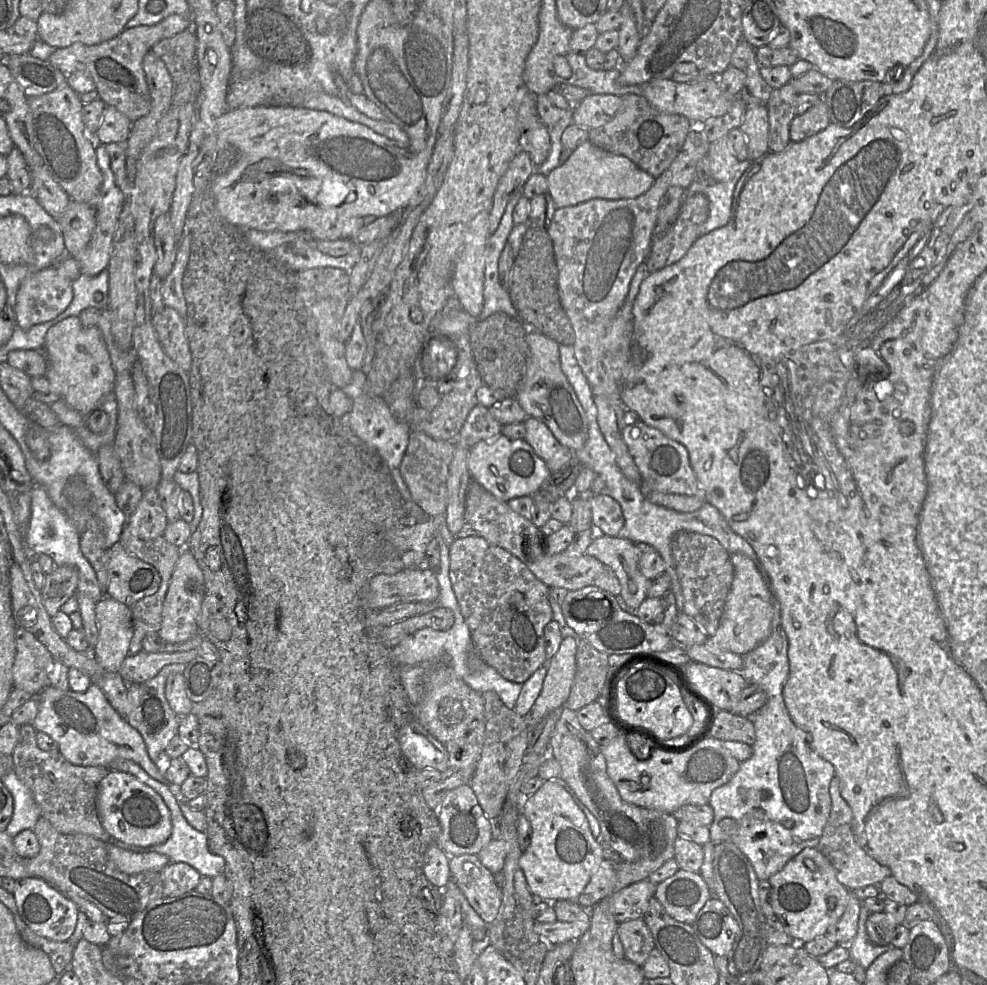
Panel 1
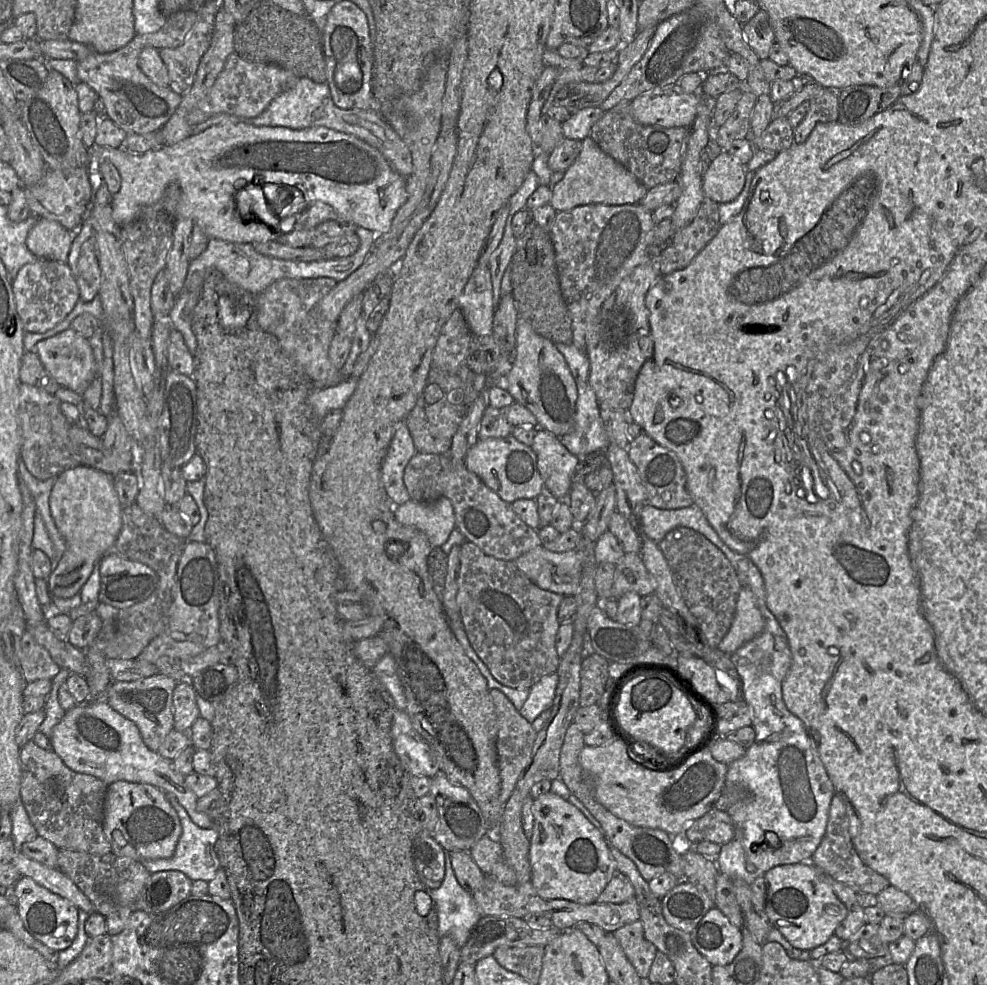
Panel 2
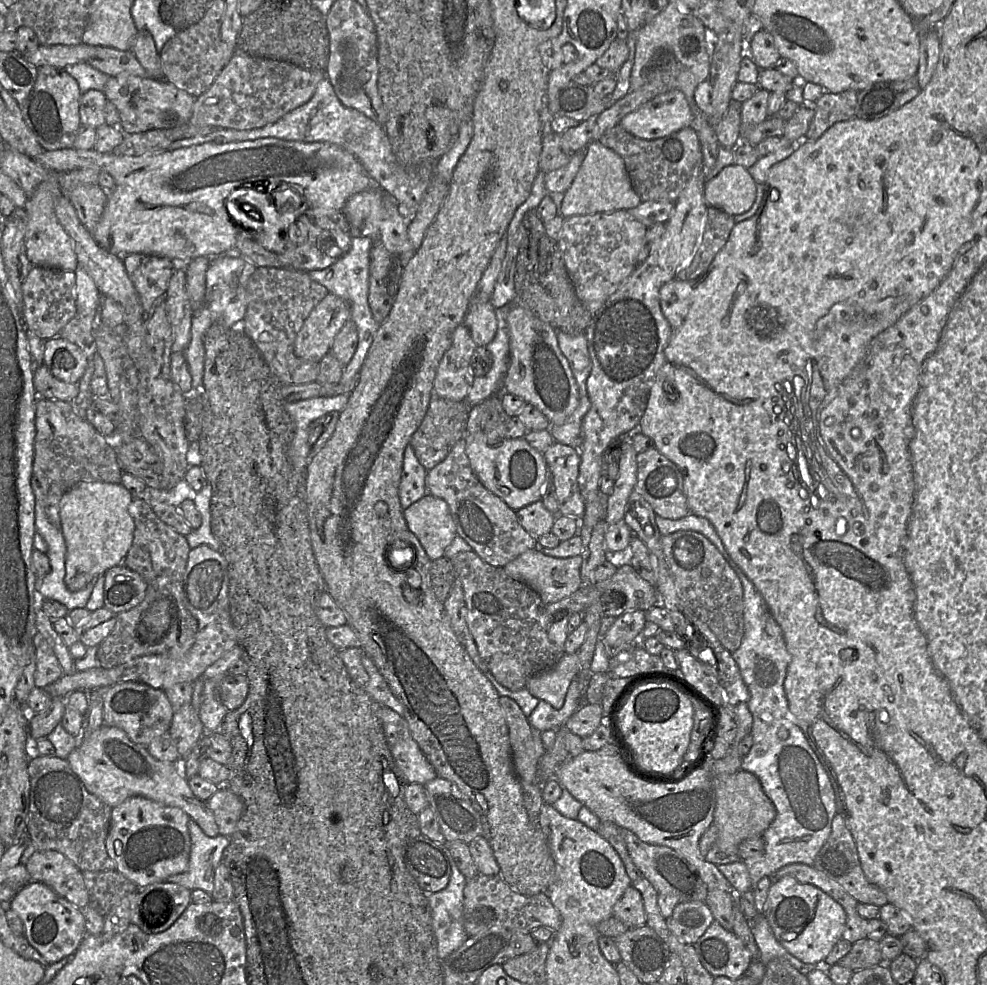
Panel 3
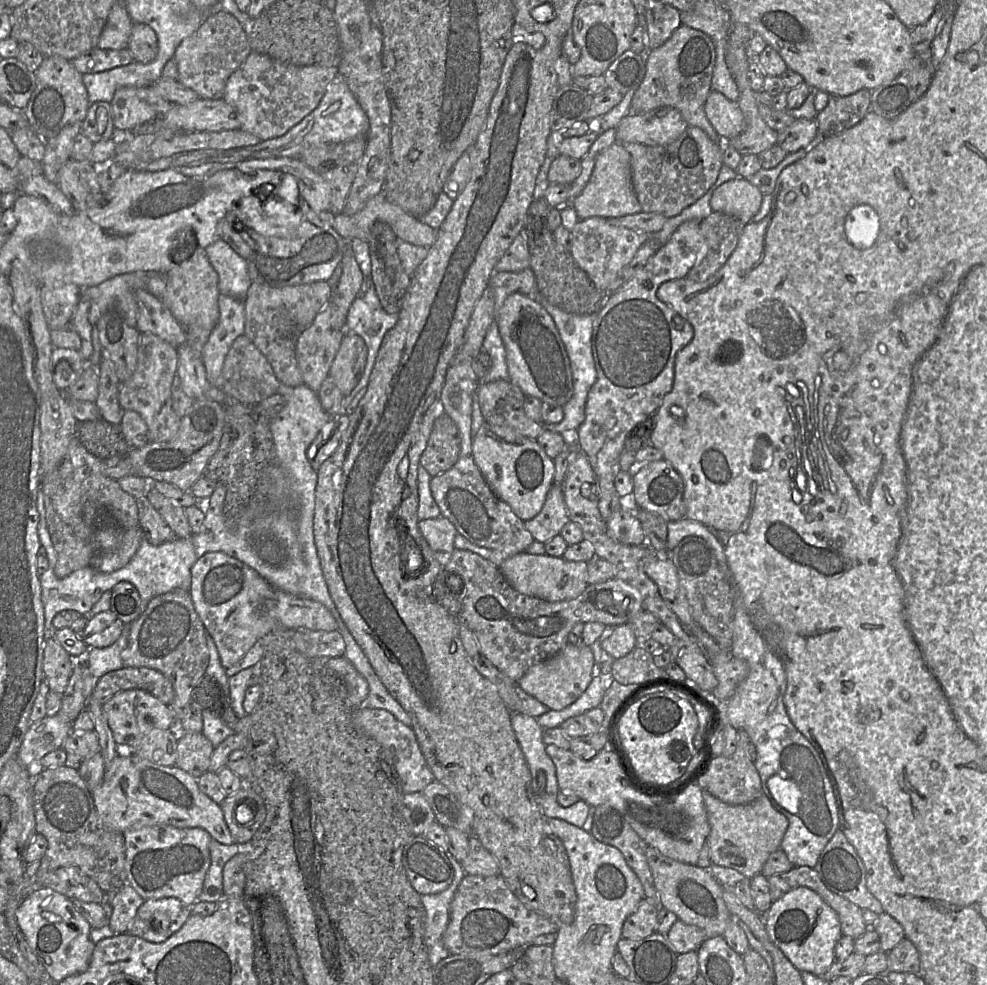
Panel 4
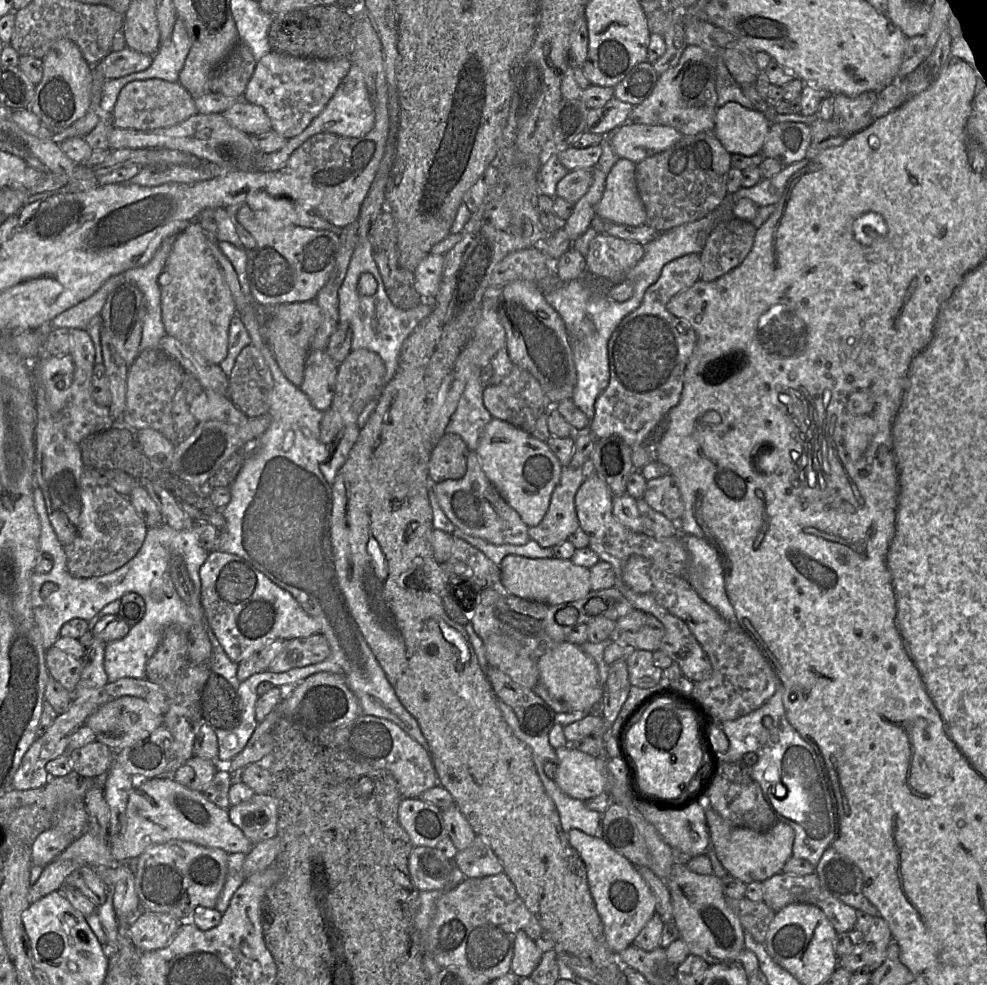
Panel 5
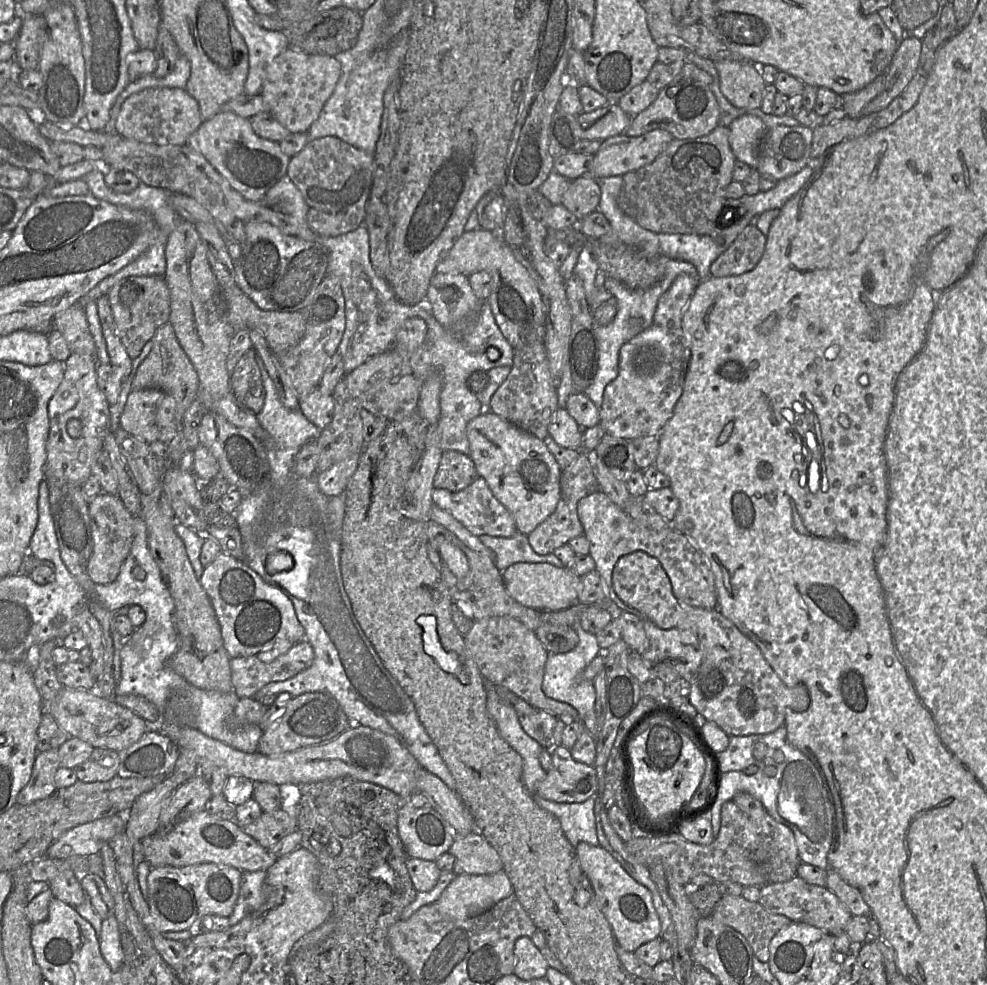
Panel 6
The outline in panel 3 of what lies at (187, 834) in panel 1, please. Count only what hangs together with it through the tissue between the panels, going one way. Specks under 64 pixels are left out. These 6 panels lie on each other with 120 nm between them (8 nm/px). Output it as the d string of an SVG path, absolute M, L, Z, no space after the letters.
M189 819L191 851L188 869L168 878L167 881L190 891L199 889L211 895L214 889L215 870L221 862L223 851L230 843L230 838L221 834L209 837L193 819Z

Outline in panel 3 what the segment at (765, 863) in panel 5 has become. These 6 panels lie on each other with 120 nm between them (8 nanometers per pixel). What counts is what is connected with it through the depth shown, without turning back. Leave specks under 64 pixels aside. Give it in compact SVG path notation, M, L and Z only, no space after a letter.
M739 770L734 774L720 774L713 776L716 805L714 810L714 825L718 828L718 836L705 855L705 860L714 864L729 864L743 861L739 857L738 847L747 838L762 837L776 816L776 809L772 801L765 794L759 779L752 773Z

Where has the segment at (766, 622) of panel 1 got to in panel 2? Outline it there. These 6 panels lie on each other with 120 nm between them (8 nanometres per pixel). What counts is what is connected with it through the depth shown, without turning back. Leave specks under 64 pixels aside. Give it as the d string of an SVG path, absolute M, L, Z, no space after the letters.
M741 587L732 625L718 645L728 655L758 636L765 627L765 619L749 587Z

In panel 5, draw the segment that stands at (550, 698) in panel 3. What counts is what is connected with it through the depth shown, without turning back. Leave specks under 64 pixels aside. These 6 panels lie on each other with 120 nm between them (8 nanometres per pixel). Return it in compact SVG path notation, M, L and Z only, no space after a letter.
M563 642L537 659L539 683L549 695L564 702L571 711L590 713L600 704L602 685L599 670L594 659L586 654L580 645Z

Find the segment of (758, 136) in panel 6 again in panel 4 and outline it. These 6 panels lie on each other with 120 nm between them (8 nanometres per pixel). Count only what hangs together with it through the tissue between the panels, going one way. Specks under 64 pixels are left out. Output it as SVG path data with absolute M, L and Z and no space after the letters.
M711 91L704 105L705 114L717 135L727 141L745 129L745 117L736 102Z

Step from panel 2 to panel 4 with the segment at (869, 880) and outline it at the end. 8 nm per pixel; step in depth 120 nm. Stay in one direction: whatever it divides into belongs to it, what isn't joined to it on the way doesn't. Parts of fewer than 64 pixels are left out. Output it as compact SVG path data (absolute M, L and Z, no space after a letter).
M841 829L836 830L833 837L822 850L814 869L825 886L835 894L856 904L861 909L869 909L877 915L884 912L882 904L867 889L866 869L863 861Z

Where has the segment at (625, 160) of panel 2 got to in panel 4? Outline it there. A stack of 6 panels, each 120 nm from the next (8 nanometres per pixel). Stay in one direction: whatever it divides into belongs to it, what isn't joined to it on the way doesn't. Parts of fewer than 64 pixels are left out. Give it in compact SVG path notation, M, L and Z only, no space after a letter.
M688 126L673 142L648 146L622 142L631 157L631 182L644 212L664 215L667 219L679 215L704 196L715 184L723 166L722 141L711 140L698 127Z

